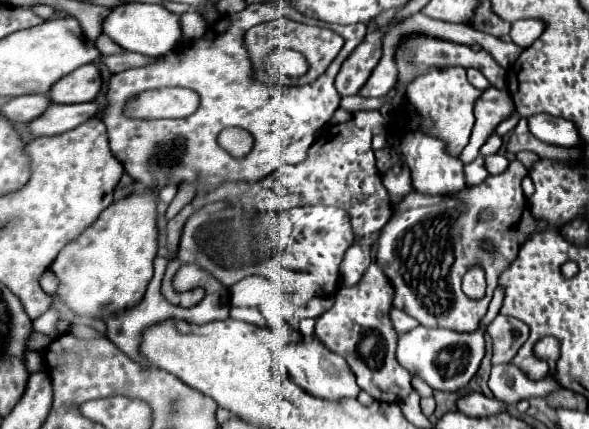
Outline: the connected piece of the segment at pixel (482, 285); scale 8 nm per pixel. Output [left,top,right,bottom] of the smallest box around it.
[462,265,486,299]

